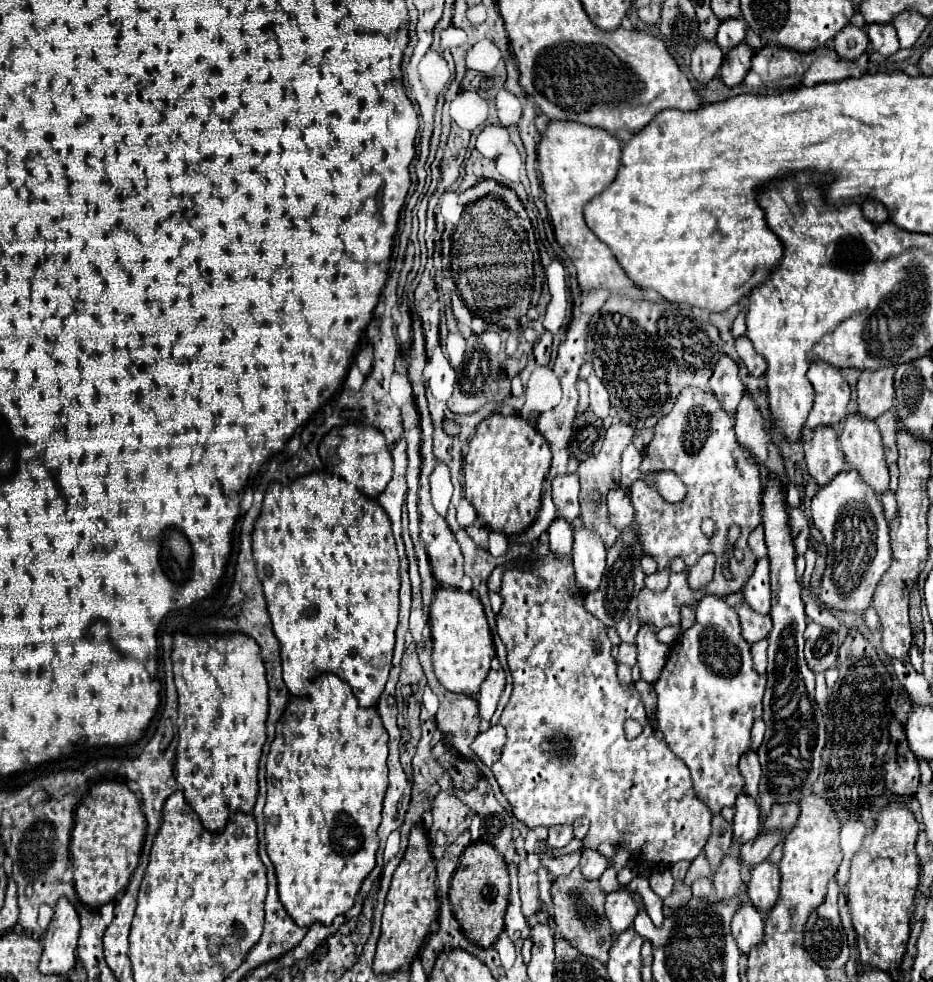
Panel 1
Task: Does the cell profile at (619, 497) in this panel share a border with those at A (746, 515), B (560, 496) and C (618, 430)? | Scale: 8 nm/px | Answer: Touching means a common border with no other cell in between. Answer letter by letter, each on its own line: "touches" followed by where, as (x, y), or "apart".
A: touches (632, 503)
B: apart
C: touches (608, 509)

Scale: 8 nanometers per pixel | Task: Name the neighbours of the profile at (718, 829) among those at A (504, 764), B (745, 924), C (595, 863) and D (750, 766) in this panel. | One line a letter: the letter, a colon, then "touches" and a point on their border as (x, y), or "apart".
A: touches (709, 833)
B: apart
C: apart
D: apart

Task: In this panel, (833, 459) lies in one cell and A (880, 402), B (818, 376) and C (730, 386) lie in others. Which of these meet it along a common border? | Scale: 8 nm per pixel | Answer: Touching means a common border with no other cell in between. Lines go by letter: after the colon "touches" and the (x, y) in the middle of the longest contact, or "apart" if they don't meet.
A: apart
B: touches (824, 425)
C: apart

